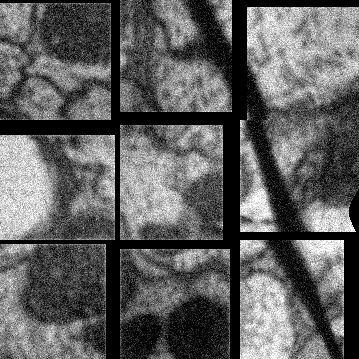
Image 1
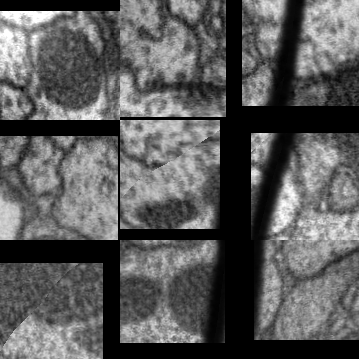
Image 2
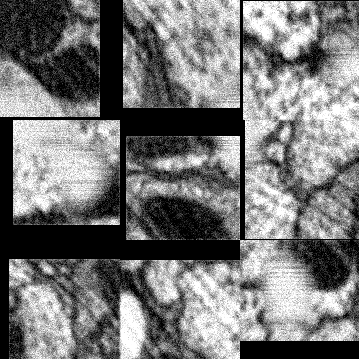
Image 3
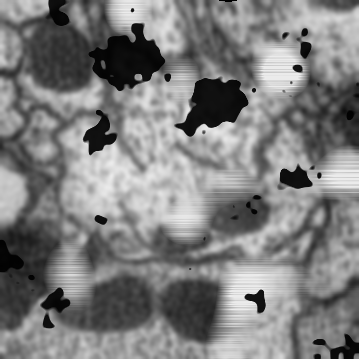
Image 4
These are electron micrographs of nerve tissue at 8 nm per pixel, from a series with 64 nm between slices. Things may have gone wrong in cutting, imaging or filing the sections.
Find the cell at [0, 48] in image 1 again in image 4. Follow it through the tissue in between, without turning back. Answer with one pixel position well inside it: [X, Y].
[0, 91]

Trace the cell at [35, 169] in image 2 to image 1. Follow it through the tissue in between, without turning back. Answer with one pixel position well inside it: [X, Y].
[39, 100]

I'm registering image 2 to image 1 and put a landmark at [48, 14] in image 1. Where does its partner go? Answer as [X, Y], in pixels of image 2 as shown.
[42, 51]

